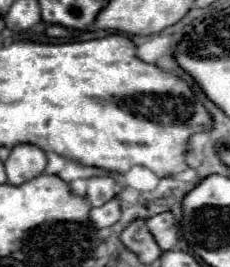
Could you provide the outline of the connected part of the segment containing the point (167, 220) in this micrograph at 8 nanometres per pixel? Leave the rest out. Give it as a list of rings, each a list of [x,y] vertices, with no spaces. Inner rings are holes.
[[[160,213],[160,215],[154,215],[154,217],[146,219],[146,227],[154,235],[154,239],[156,239],[158,247],[162,251],[168,251],[176,245],[178,227],[176,227],[176,221],[174,221],[172,213]]]

